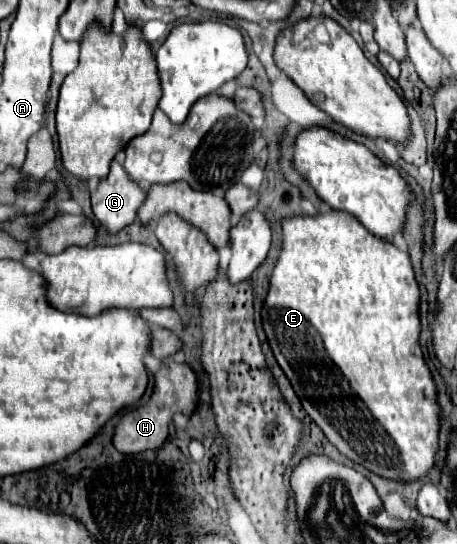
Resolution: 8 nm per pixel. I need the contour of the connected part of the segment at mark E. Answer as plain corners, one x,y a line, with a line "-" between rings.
328,211
282,219
282,247
260,311
272,353
328,441
368,471
396,481
426,475
438,449
436,385
418,345
418,299
408,253
366,231
350,213

